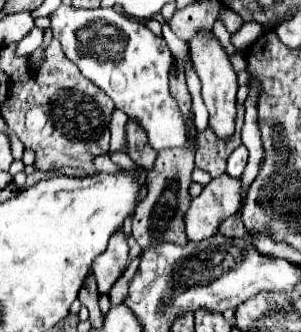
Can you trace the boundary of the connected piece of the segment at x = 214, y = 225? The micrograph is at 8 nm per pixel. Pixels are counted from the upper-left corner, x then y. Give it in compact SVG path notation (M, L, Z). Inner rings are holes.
M223 173L211 179L199 197L191 201L185 215L189 241L203 241L217 235L219 225L241 207L241 179Z

